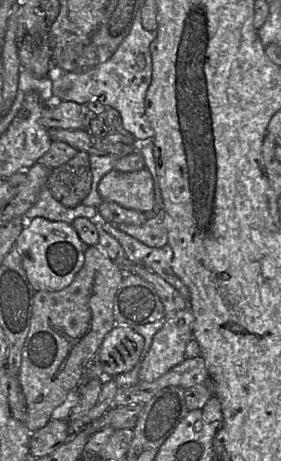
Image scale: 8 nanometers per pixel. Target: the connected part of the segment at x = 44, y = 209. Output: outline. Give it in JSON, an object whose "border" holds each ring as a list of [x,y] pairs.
{"border":[[[43,187],[34,205],[24,215],[26,222],[38,217],[68,224],[72,224],[76,218],[80,217],[96,223],[100,221],[97,208],[82,204],[75,208],[67,208],[53,198],[48,187]]]}

